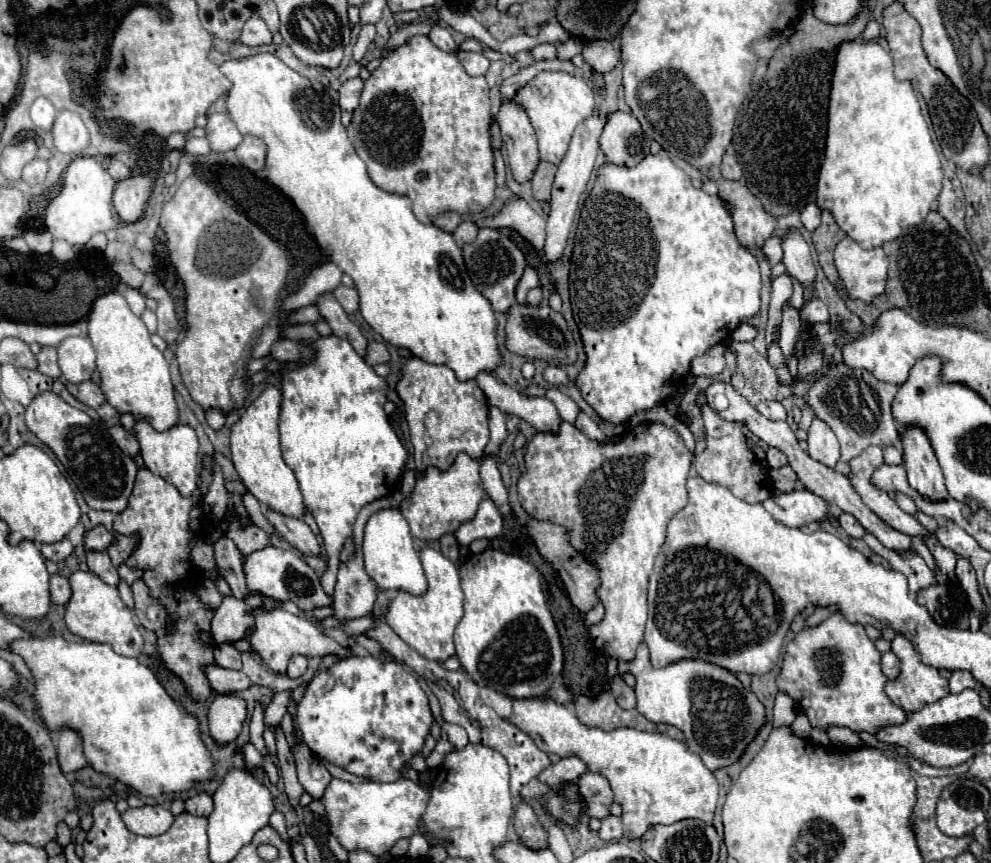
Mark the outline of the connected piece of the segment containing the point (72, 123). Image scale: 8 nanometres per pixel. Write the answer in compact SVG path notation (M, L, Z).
M60 112L52 126L52 136L54 148L58 150L60 146L66 150L62 154L80 154L88 146L88 130L76 112Z

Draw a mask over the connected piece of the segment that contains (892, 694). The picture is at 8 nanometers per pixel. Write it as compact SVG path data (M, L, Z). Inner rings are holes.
M898 634L892 640L892 652L902 662L902 674L898 676L898 680L886 682L886 694L896 706L904 708L906 712L914 712L914 710L920 710L920 706L932 704L932 702L936 702L948 694L948 680L944 676L940 676L940 672L934 666L928 666L920 660L920 654L916 652L916 648L912 646L912 642L906 636Z

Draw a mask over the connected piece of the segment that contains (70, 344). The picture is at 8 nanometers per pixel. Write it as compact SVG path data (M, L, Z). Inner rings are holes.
M68 336L58 346L58 364L68 382L86 382L96 370L96 354L86 336Z

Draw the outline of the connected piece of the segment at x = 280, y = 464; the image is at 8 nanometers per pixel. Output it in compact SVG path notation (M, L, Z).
M272 384L264 388L264 392L246 408L246 412L240 416L240 420L232 426L230 432L230 450L232 450L232 462L234 468L248 488L252 496L256 496L262 504L268 508L282 512L286 516L302 518L304 514L304 502L302 494L298 490L298 482L294 478L294 472L284 464L280 442L278 442L278 414L280 414L280 390Z

